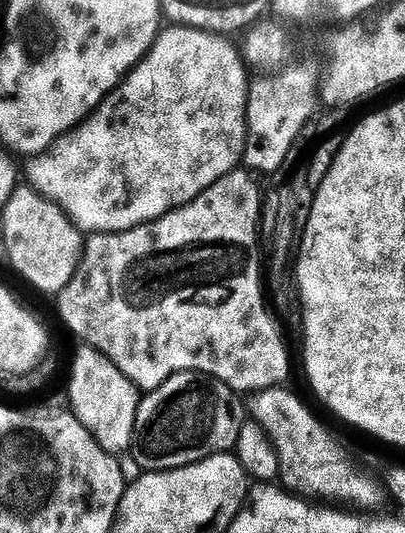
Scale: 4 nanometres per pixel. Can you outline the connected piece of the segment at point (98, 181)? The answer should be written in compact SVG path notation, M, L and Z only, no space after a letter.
M172 24L168 28L164 28L160 32L155 42L151 44L151 50L135 64L134 69L123 78L123 82L113 92L108 93L106 99L96 107L95 112L86 121L82 121L71 132L59 138L47 152L40 154L38 157L30 158L26 162L27 177L31 180L28 181L30 188L35 189L45 199L52 201L84 234L120 233L121 231L129 231L138 225L156 221L158 217L163 217L166 213L172 213L173 210L181 208L182 205L187 205L193 199L197 199L197 195L201 195L201 191L213 187L213 183L217 183L217 179L221 179L235 169L240 168L243 160L243 149L246 147L247 141L247 99L249 90L248 70L245 68L240 52L227 42L230 40L226 36L217 33L177 24Z

